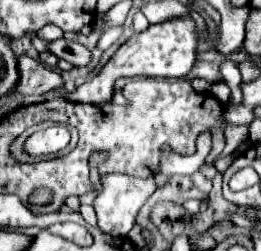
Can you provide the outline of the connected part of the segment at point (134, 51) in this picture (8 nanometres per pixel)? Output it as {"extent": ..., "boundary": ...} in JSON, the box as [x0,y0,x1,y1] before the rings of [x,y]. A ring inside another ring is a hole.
{"extent":[67,16,199,104],"boundary":[[[191,16],[181,20],[169,20],[165,24],[149,26],[141,34],[133,34],[119,52],[109,60],[109,64],[97,74],[93,80],[81,84],[77,90],[67,94],[69,102],[79,104],[103,104],[111,100],[113,84],[117,78],[133,78],[133,76],[149,76],[149,78],[185,78],[197,62],[197,42],[199,34],[195,30],[195,22]]]}

